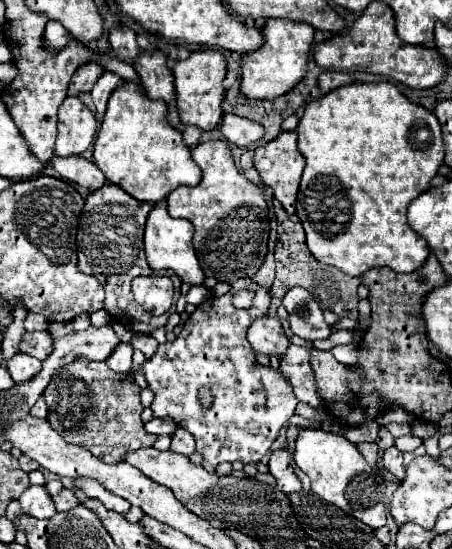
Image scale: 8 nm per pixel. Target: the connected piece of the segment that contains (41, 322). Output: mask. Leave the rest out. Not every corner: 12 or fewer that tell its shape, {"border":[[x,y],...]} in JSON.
{"border":[[28,314],[24,328],[28,332],[46,330],[48,322],[42,314]]}

